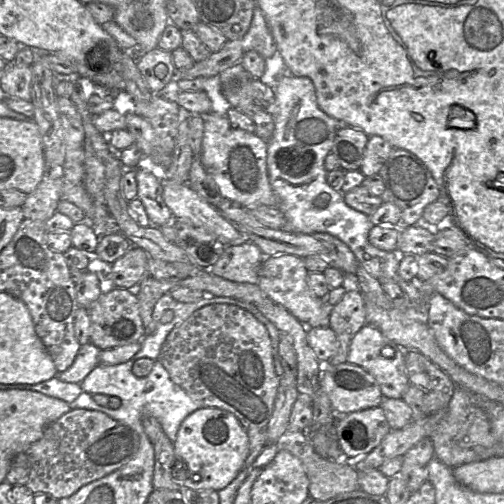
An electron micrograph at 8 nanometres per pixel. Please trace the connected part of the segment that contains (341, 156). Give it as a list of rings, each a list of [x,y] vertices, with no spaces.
[[[342,125],[335,136],[331,153],[344,171],[360,170],[369,136],[359,128]]]

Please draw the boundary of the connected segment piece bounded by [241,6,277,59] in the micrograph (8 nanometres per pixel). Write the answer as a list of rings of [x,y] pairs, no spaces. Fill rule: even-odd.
[[[258,6],[253,11],[253,17],[247,33],[241,39],[245,52],[254,50],[264,59],[273,56],[277,50],[274,38],[268,28],[263,12]]]

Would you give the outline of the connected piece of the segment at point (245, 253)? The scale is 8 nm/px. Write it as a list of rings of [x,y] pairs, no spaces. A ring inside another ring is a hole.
[[[252,242],[227,245],[210,271],[229,281],[257,284],[265,256]]]

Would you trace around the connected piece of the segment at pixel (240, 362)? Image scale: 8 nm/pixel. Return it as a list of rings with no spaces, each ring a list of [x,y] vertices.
[[[211,304],[211,305],[207,305],[204,307],[201,307],[200,309],[196,310],[194,313],[192,313],[191,316],[189,316],[185,321],[183,321],[181,324],[179,324],[178,326],[176,326],[175,328],[173,328],[170,333],[168,334],[166,340],[164,341],[162,347],[161,347],[161,351],[160,351],[160,361],[162,363],[162,365],[165,367],[165,369],[167,370],[167,372],[170,375],[170,378],[172,379],[172,381],[174,383],[176,383],[177,385],[179,385],[194,401],[196,401],[199,404],[199,408],[202,407],[208,407],[208,408],[219,408],[225,411],[228,411],[230,413],[232,413],[242,424],[242,426],[246,429],[246,431],[248,432],[248,436],[256,434],[262,430],[265,430],[269,420],[272,416],[273,410],[274,410],[274,404],[275,404],[275,399],[276,399],[276,395],[277,395],[277,390],[278,390],[278,386],[279,386],[279,378],[277,377],[276,373],[275,373],[275,369],[274,369],[274,361],[273,361],[273,353],[272,353],[272,343],[271,343],[271,339],[269,336],[269,333],[267,331],[267,328],[264,326],[264,324],[262,324],[261,322],[259,322],[250,312],[248,312],[245,309],[242,309],[240,307],[234,306],[234,305],[230,305],[230,304]]]

